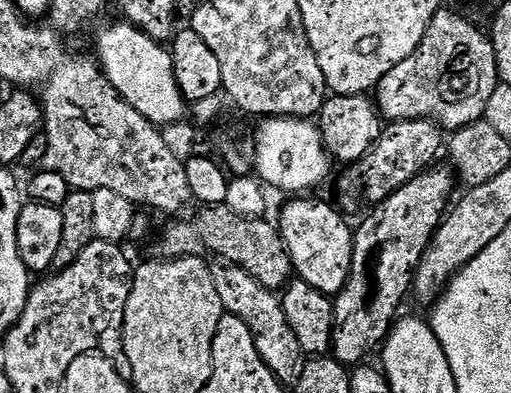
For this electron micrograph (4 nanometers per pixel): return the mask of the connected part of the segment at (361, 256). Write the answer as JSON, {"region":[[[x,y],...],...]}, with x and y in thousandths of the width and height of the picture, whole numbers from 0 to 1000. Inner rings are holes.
{"region":[[[863,422],[812,448],[763,506],[736,519],[724,534],[730,539],[708,562],[706,580],[697,580],[687,695],[675,733],[650,763],[654,842],[648,903],[685,939],[712,926],[720,916],[714,911],[730,891],[732,901],[759,863],[773,830],[771,814],[779,809],[777,789],[793,751],[796,761],[802,748],[808,700],[824,672],[828,644],[875,545],[888,504],[890,445],[877,422]]]}

